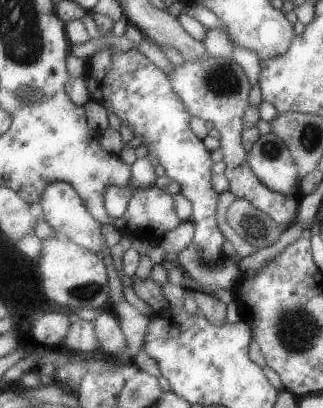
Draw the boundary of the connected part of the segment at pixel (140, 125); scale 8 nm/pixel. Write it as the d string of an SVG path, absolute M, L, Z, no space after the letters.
M105 47L84 61L83 77L90 100L101 104L106 111L111 111L121 122L129 125L133 136L141 137L148 156L165 170L164 176L179 184L180 194L191 203L190 220L194 229L191 244L199 253L199 259L207 263L221 261L224 238L215 221L218 194L209 185L214 163L202 140L197 139L189 128L191 115L173 93L165 73L136 49L117 51L113 47Z

